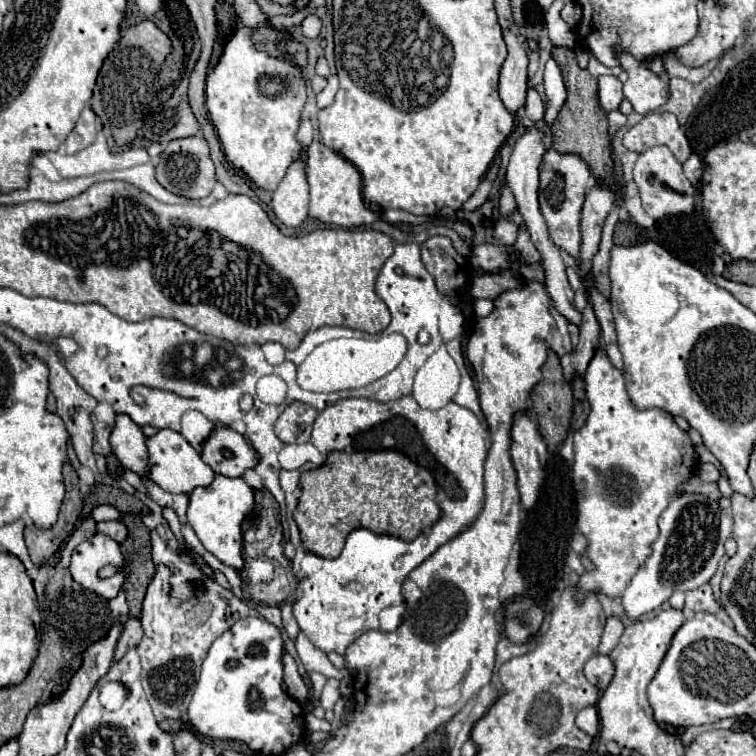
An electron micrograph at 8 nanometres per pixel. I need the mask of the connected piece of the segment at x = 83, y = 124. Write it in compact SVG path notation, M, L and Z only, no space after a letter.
M85 108L85 112L81 114L75 130L65 140L65 152L67 154L77 154L79 150L91 146L91 142L95 142L95 136L97 136L95 116L93 116L93 112L89 108Z

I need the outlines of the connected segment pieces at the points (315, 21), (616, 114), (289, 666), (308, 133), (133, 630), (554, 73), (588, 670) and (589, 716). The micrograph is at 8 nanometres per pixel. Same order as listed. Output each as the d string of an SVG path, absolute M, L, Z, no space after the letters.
M307 14L305 20L301 22L301 30L305 38L317 38L321 32L321 20L315 14Z
M619 110L609 112L607 118L609 118L609 132L611 132L611 136L615 136L615 132L619 132L621 128L625 128L625 124L627 124L627 118Z
M285 652L283 654L283 670L285 670L285 676L283 676L283 680L285 680L285 684L287 684L287 692L289 692L289 696L291 698L295 698L297 702L305 702L305 698L307 698L307 686L305 686L305 682L303 682L303 678L299 676L299 672L297 672L297 666L295 666L295 660Z
M303 120L303 122L301 122L301 126L299 126L299 132L297 132L297 138L299 138L299 142L303 144L303 148L312 143L313 132L315 132L315 130L313 130L311 120Z
M129 618L125 622L125 626L123 626L123 634L121 634L119 644L117 644L117 654L121 654L127 648L135 648L139 644L139 640L141 640L141 634L143 634L141 622L137 618Z
M549 58L549 62L545 64L545 94L549 100L549 108L545 112L545 122L553 122L557 118L557 112L561 110L563 102L565 102L565 84L559 72L559 66L553 58Z
M595 654L585 664L585 678L597 686L599 690L605 690L615 674L615 664L607 654Z
M587 706L577 714L577 726L585 732L595 736L599 732L599 716L597 716L597 708L595 706Z

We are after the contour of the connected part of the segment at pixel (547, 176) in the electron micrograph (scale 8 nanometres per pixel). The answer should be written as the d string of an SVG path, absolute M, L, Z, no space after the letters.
M551 148L543 156L541 164L541 186L539 186L539 204L541 212L545 216L545 222L549 226L551 240L565 250L569 256L575 258L577 266L581 264L579 258L579 246L581 246L581 232L579 232L579 214L585 200L585 192L589 186L593 186L595 176L591 174L587 162L579 158L577 154L559 154Z

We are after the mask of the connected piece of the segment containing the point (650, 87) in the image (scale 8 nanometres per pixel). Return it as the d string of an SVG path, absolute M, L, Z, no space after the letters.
M631 54L621 56L621 68L629 74L623 86L625 98L631 102L637 114L649 114L661 108L669 98L667 80L659 78L655 72L645 68L643 62L635 60Z

